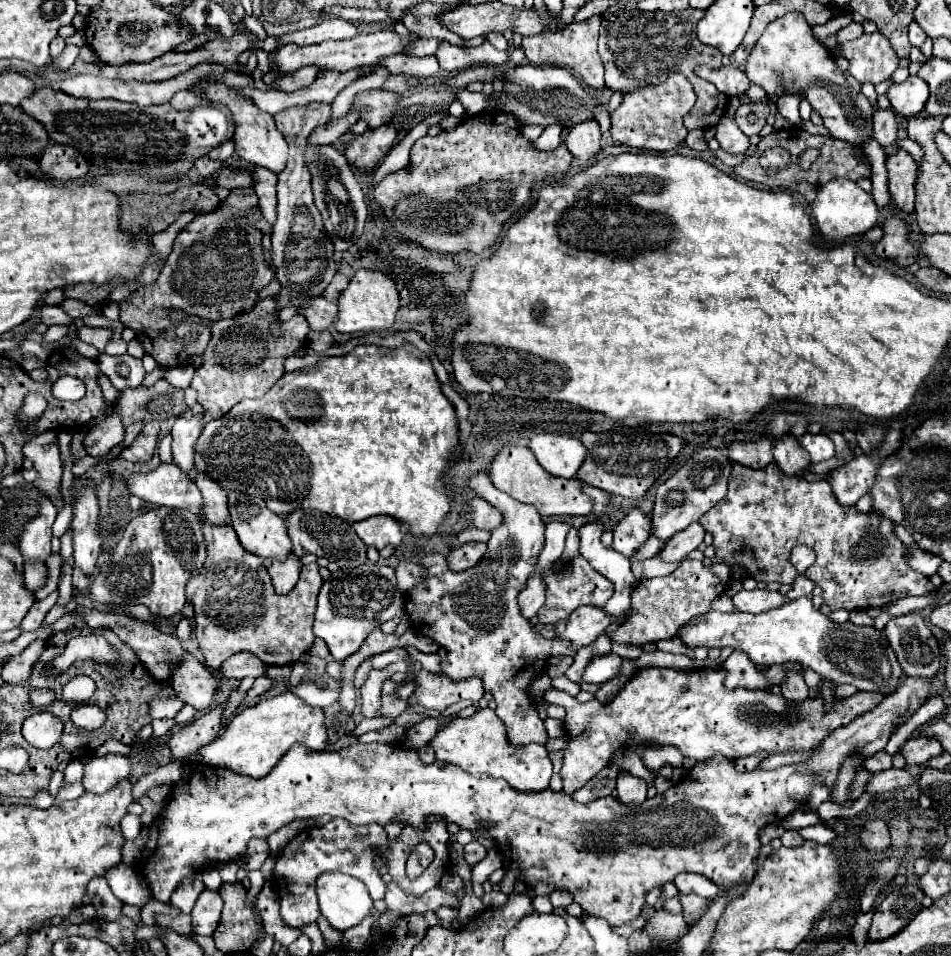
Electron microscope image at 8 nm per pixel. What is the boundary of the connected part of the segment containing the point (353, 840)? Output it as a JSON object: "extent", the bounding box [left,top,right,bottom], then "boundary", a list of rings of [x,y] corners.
{"extent":[272,818,388,928],"boundary":[[[332,818],[322,828],[308,828],[302,830],[298,836],[294,836],[276,858],[276,868],[272,878],[276,892],[280,896],[280,916],[284,918],[284,922],[292,928],[298,928],[304,924],[314,924],[318,920],[320,908],[316,900],[316,878],[318,874],[330,870],[346,872],[350,876],[360,878],[370,890],[370,896],[374,900],[384,898],[386,884],[372,864],[376,858],[376,850],[386,846],[386,842],[388,842],[388,834],[384,832],[382,826],[378,824],[354,826],[344,818]]]}

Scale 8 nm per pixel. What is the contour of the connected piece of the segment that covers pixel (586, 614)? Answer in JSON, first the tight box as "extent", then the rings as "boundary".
{"extent":[558,606,630,648],"boundary":[[[580,606],[578,610],[574,610],[574,614],[570,614],[566,630],[558,638],[570,640],[576,648],[580,648],[580,646],[592,644],[594,638],[598,634],[602,634],[610,624],[626,622],[628,616],[630,616],[630,612],[624,614],[622,618],[614,618],[598,606]]]}

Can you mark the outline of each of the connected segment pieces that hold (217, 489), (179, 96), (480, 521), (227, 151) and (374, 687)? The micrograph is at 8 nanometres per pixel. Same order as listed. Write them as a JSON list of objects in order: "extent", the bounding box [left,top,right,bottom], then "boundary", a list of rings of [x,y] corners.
[{"extent":[194,472,228,524],"boundary":[[[196,472],[194,482],[204,496],[206,520],[212,524],[226,524],[228,522],[228,506],[226,506],[224,488],[216,480],[212,480],[206,472]]]},{"extent":[170,90,205,110],"boundary":[[[188,90],[177,92],[171,99],[170,104],[176,110],[191,110],[200,106],[205,100],[200,99]]]},{"extent":[470,498,502,530],"boundary":[[[482,498],[470,500],[470,512],[472,512],[472,524],[476,528],[494,530],[502,520],[502,514],[498,514],[494,508],[490,508],[490,504],[484,502]]]},{"extent":[208,142,234,162],"boundary":[[[224,142],[222,146],[210,150],[208,156],[210,156],[212,160],[220,160],[220,162],[224,162],[224,160],[228,160],[228,158],[232,156],[232,152],[234,152],[234,142]]]},{"extent":[360,664,396,718],"boundary":[[[394,664],[386,666],[384,670],[370,670],[368,680],[360,688],[360,692],[362,692],[362,706],[360,708],[362,708],[362,716],[364,718],[378,718],[378,716],[382,716],[380,714],[380,706],[382,706],[382,702],[380,702],[382,694],[380,694],[380,690],[382,690],[382,682],[392,672],[396,672]]]}]

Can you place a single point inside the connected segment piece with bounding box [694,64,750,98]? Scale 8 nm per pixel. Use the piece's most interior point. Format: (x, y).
(730, 80)

